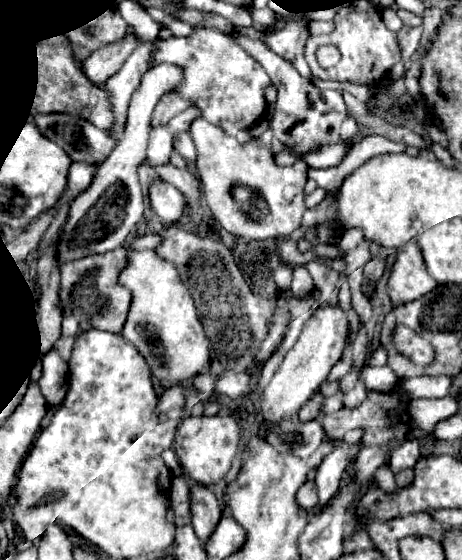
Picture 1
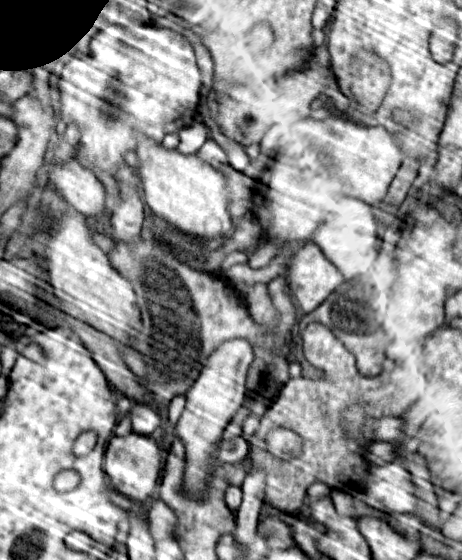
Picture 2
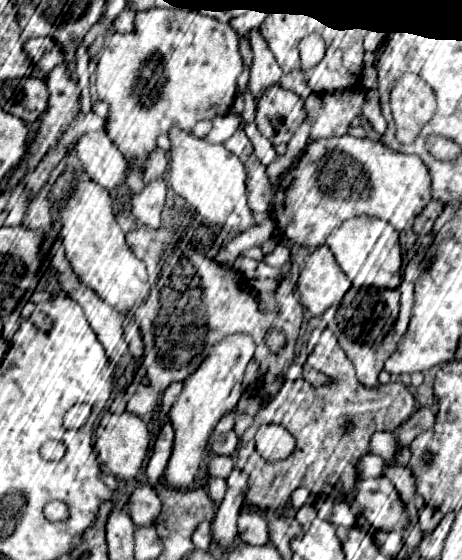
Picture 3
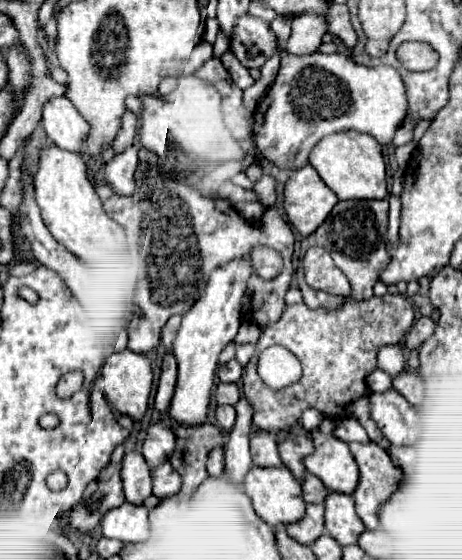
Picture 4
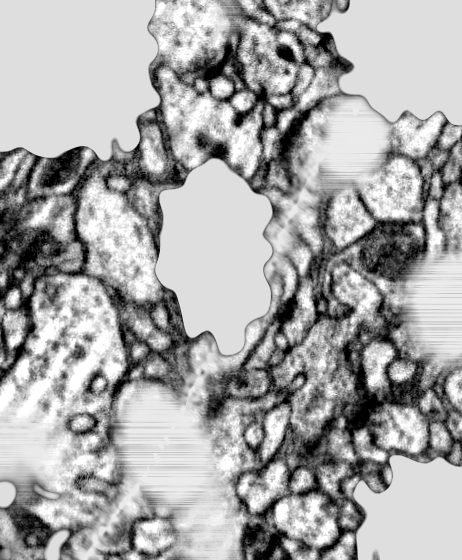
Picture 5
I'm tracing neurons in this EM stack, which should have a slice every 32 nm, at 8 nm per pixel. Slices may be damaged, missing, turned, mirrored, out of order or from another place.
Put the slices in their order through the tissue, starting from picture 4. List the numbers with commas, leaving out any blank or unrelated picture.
4, 3, 2, 5, 1

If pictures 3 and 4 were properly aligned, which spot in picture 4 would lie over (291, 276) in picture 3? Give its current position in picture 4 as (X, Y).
(279, 198)

